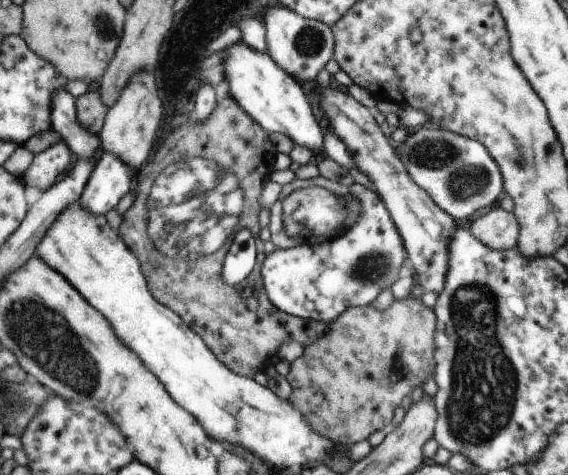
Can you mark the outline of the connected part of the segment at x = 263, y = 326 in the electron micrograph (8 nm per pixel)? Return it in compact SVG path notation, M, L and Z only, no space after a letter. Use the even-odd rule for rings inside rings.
M227 92L216 101L216 106L204 121L195 122L191 117L184 125L172 129L161 142L152 159L134 175L135 197L121 217L119 235L124 235L123 243L128 243L128 247L140 255L139 263L144 263L144 275L148 275L147 287L152 287L156 301L175 312L228 369L240 376L253 378L256 372L263 372L270 366L270 358L276 355L285 342L293 340L306 348L328 332L328 324L284 314L270 303L263 291L261 268L258 267L265 256L262 251L255 253L256 267L236 285L238 288L228 289L228 286L220 285L223 261L217 253L223 251L238 229L246 229L253 239L259 237L256 235L259 214L256 199L260 195L262 183L266 183L268 173L274 169L274 157L277 154L275 146ZM248 296L257 300L256 311L246 308L245 300Z

